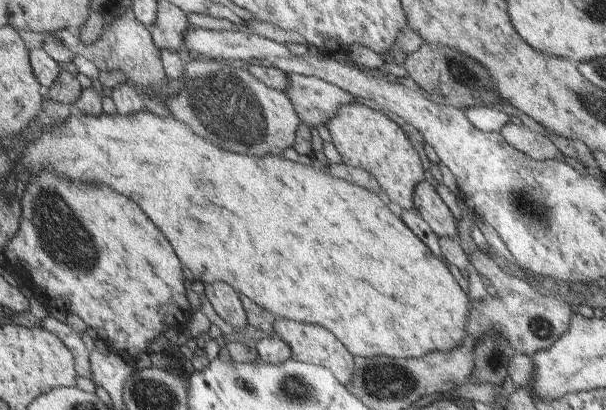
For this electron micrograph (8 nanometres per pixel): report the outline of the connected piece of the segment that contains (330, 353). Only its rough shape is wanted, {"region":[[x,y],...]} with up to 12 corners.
{"region":[[275,319],[290,359],[321,366],[346,386],[355,357],[327,328]]}

